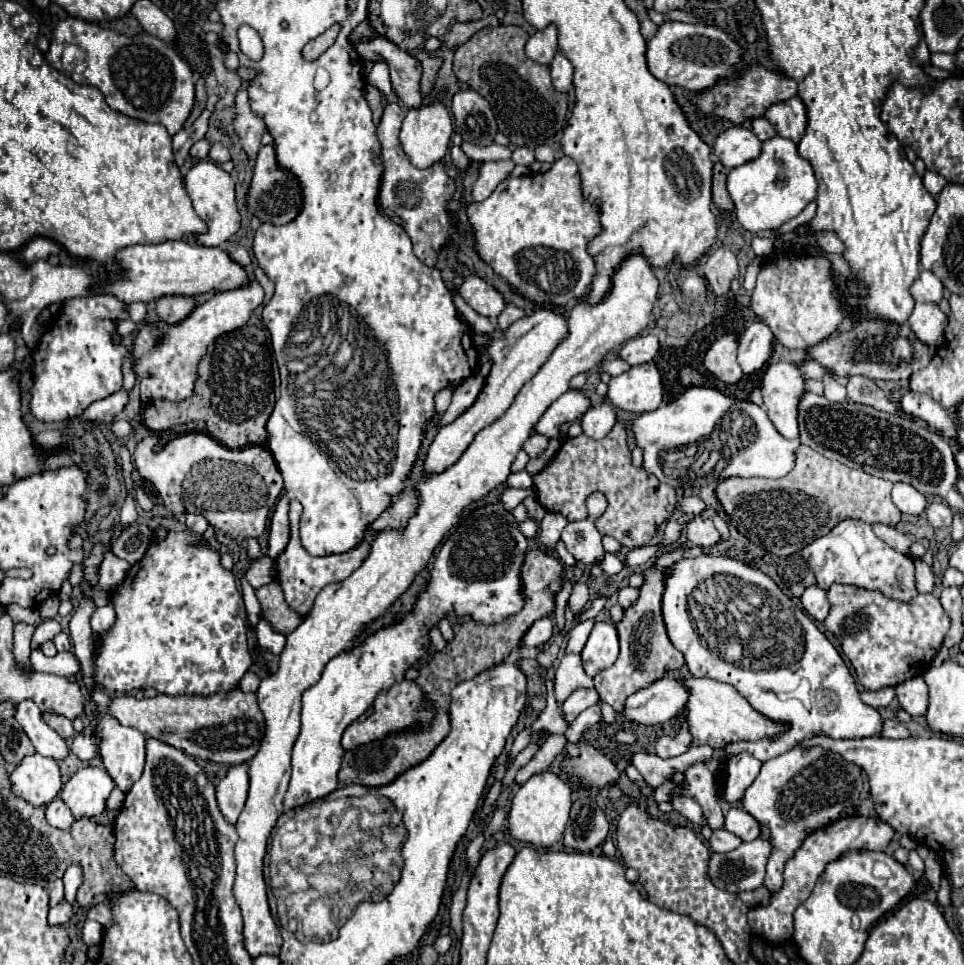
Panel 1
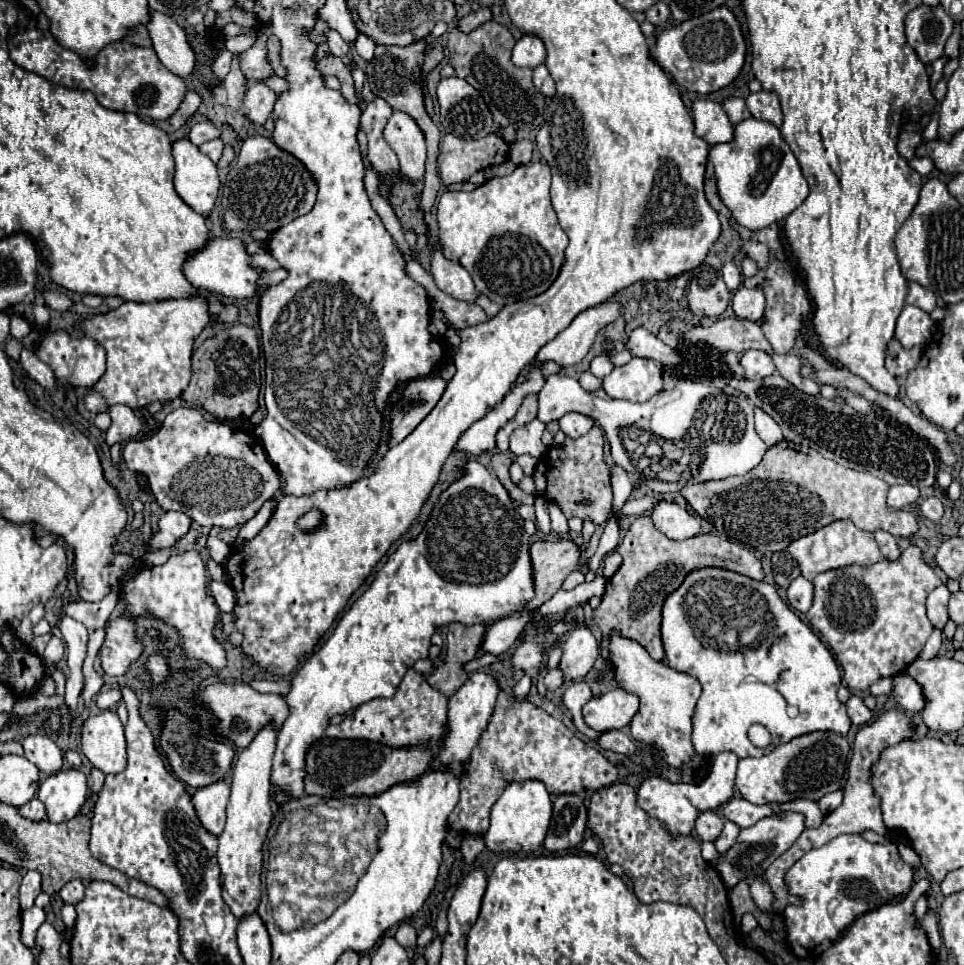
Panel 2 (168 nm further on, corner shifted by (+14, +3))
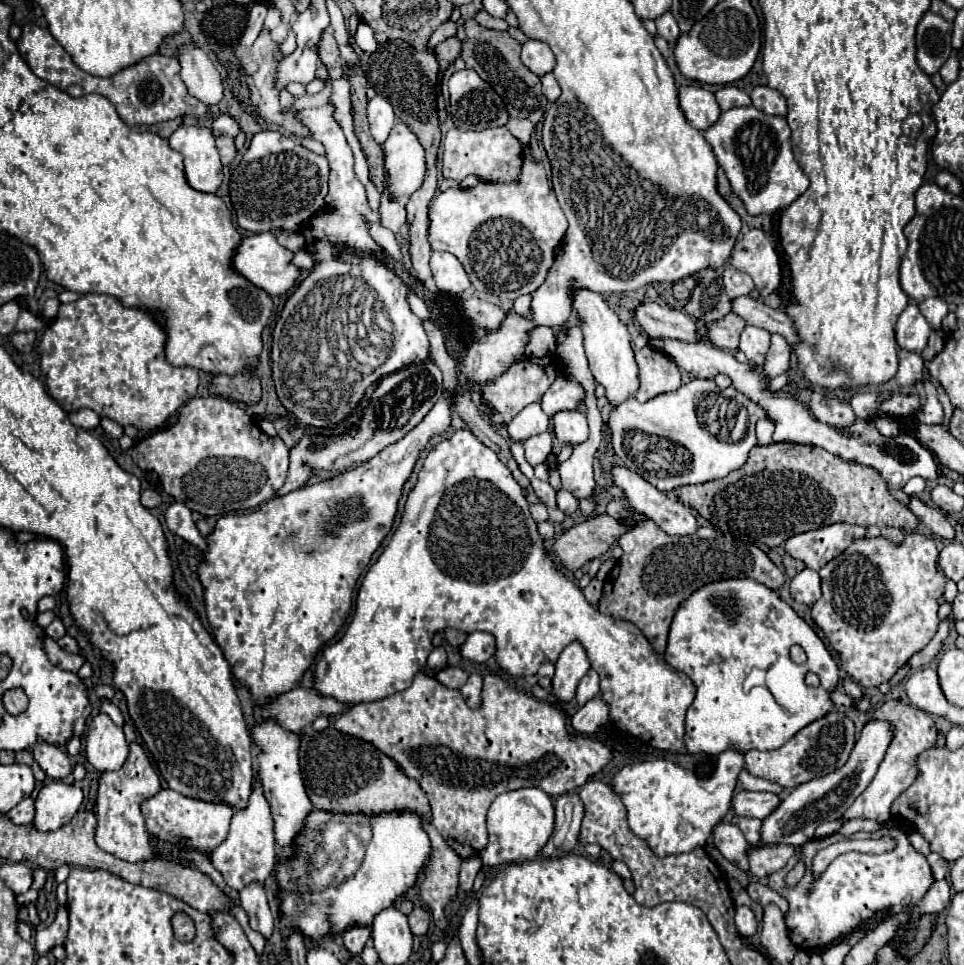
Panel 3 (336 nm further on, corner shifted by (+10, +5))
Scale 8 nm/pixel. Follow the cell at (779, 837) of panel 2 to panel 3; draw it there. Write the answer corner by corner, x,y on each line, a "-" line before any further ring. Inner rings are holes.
867,721
863,731
859,733
859,739
847,763
823,777
801,783
791,793
787,793
785,799
779,803
779,807
767,819
763,819
761,839
765,843
789,843
789,845
803,845
805,841
811,841
813,831
819,823
841,817
849,809
849,805
867,789
893,737
895,737
893,725
889,721

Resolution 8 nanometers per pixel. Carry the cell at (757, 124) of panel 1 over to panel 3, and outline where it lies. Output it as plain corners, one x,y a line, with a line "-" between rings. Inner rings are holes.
727,85
727,87
721,87
717,93
717,103
721,107
721,111
725,109
731,109
731,107
743,107
743,105
751,105
751,99
745,91
733,87
733,85

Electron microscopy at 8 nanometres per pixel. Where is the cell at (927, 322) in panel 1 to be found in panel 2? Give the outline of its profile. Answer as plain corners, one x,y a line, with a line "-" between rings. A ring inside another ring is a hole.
905,305
905,309
897,319
895,337
901,341
903,347
913,347
913,345
929,343
933,331
935,331
935,323
931,321
927,311
913,305

